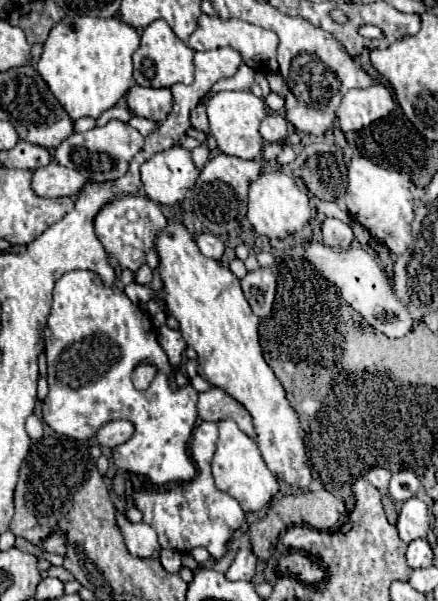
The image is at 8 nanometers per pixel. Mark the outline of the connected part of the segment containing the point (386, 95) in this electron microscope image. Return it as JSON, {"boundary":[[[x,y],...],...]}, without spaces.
{"boundary":[[[380,83],[366,89],[350,89],[338,107],[338,123],[344,133],[360,131],[362,127],[386,117],[392,109],[392,93]]]}

